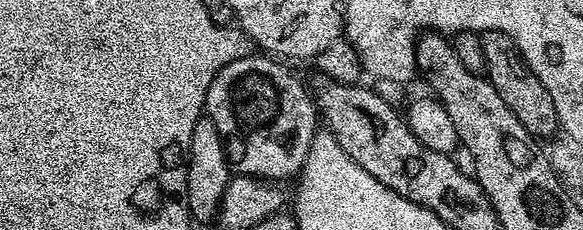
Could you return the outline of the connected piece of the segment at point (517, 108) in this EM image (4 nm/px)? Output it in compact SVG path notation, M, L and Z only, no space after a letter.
M488 30L481 33L481 37L486 59L486 72L496 94L500 94L500 98L504 98L504 102L512 110L512 114L516 114L520 126L524 126L524 130L529 136L543 138L542 136L551 135L550 137L553 137L555 135L553 132L557 133L560 125L556 106L552 106L552 94L548 94L548 90L544 90L544 82L540 82L540 78L536 78L536 74L522 57L522 52L516 46L516 42L512 42L512 38L508 38L508 34L504 34L500 30Z

